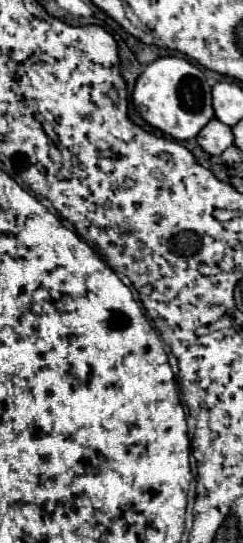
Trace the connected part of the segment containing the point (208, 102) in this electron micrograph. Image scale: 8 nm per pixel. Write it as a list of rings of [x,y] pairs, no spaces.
[[[164,56],[154,60],[144,68],[134,88],[134,106],[136,112],[160,132],[176,138],[190,140],[196,138],[198,132],[214,118],[212,108],[212,86],[208,84],[202,68],[194,66],[186,58]]]

